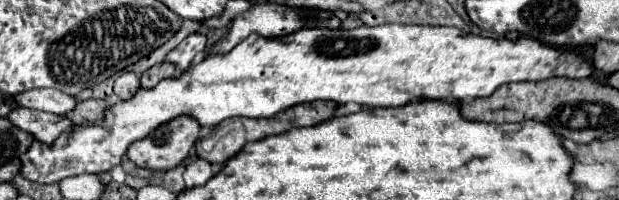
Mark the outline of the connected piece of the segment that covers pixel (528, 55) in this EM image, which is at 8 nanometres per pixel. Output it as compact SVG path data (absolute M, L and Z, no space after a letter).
M391 23L391 25L379 25L379 27L357 27L357 29L325 29L325 27L305 27L297 33L291 33L289 37L281 37L277 41L269 41L269 39L263 39L259 35L253 35L245 41L241 41L231 53L227 55L213 55L213 57L207 57L203 59L201 63L197 65L191 65L179 79L165 79L161 81L161 85L157 85L155 89L139 89L139 93L133 95L133 99L129 101L117 101L113 105L113 109L109 109L109 113L105 115L105 121L97 123L97 125L75 125L73 131L65 131L61 133L61 137L57 137L57 141L53 141L51 145L47 143L41 143L41 141L33 141L33 145L29 147L27 153L21 155L21 163L23 163L23 173L29 181L35 181L35 183L59 183L67 177L73 177L73 175L81 175L81 173L105 173L109 171L111 167L119 165L121 163L121 157L127 153L127 147L143 137L147 137L151 131L155 131L159 125L179 117L179 115L191 115L195 117L201 127L215 127L219 125L223 119L229 119L229 117L251 117L251 119L261 119L261 117L273 117L275 113L279 111L285 111L293 105L299 105L299 103L311 103L311 101L317 101L317 99L329 99L329 101L337 101L341 105L345 103L359 103L359 105L369 105L369 107L399 107L399 105L407 105L411 101L417 101L417 99L443 99L443 101L473 101L477 97L489 97L493 95L501 85L505 83L513 83L513 81L541 81L541 79L549 79L549 77L569 77L569 79L585 79L585 77L591 77L595 71L593 63L589 59L585 59L581 53L577 51L567 51L567 49L559 49L559 47L553 47L553 45L543 45L535 39L529 39L529 37L519 37L517 41L509 41L509 39L489 39L489 37L479 37L479 35L473 35L473 33L463 33L461 35L461 29L457 27L431 27L431 25L397 25L397 23Z

